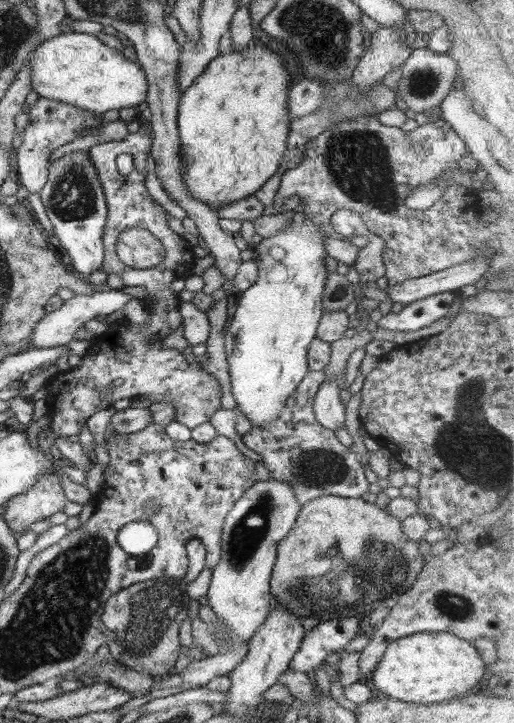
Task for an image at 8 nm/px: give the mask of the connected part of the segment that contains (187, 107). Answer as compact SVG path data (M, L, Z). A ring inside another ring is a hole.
M254 39L244 51L216 56L180 95L177 127L184 168L183 183L192 199L215 211L253 196L278 172L278 167L283 163L292 120L287 109L288 88L292 81L280 56L267 47L262 41Z

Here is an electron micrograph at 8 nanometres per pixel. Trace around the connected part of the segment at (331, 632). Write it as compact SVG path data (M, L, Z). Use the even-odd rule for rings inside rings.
M351 616L344 620L321 622L307 631L298 652L292 657L289 668L312 676L317 667L333 652L341 652L364 629L364 619Z

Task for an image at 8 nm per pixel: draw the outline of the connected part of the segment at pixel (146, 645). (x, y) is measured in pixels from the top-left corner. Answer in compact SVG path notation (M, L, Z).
M185 578L145 580L119 590L105 602L101 619L106 628L116 633L116 641L123 649L123 656L118 660L120 664L155 679L174 671L181 652L178 630L182 621L188 618L191 601L186 592L187 585Z

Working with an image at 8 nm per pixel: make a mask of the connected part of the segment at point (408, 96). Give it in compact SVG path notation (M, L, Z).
M426 47L413 50L401 68L402 77L398 80L398 93L402 95L402 100L406 102L409 110L415 114L430 113L432 108L441 104L458 82L458 64L449 55L432 52Z

